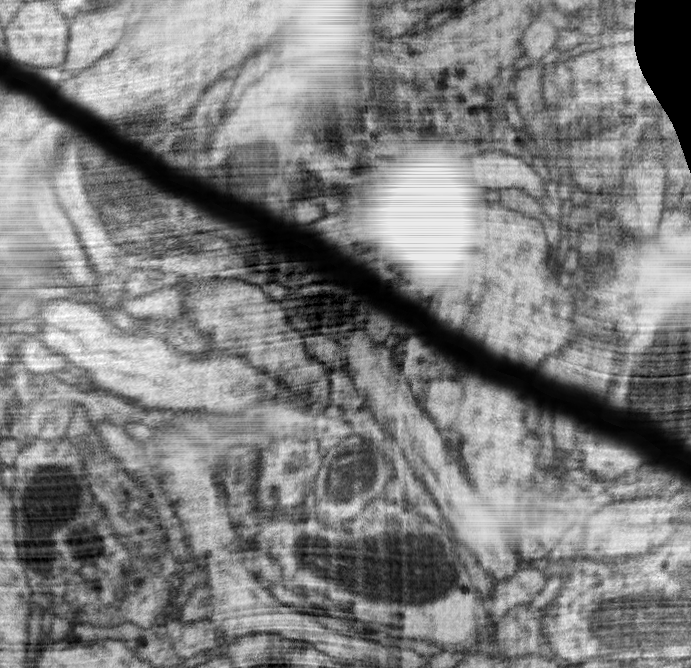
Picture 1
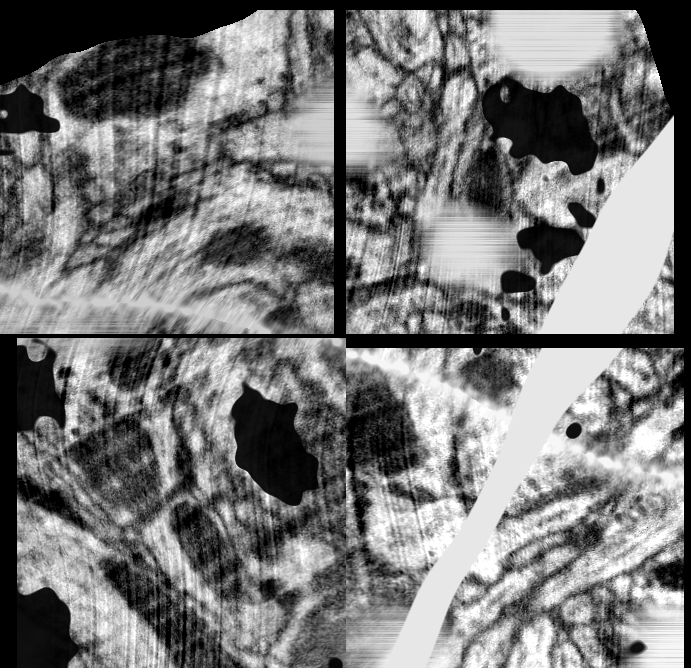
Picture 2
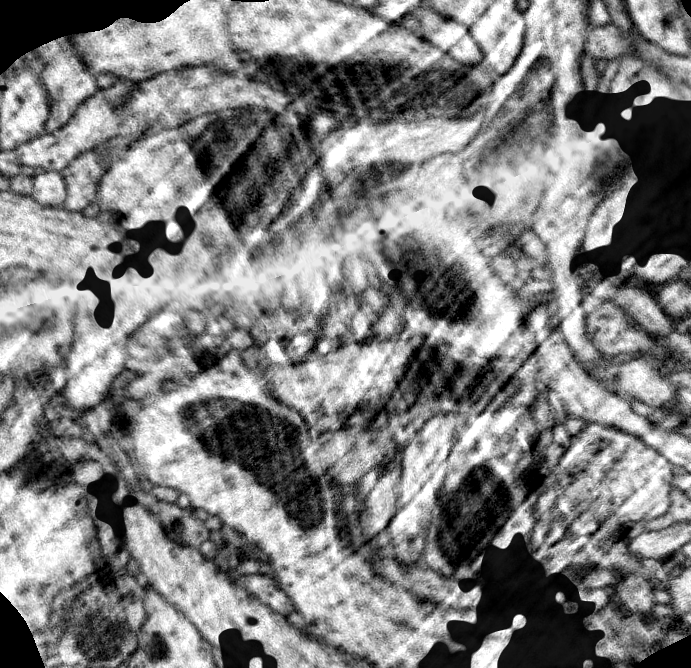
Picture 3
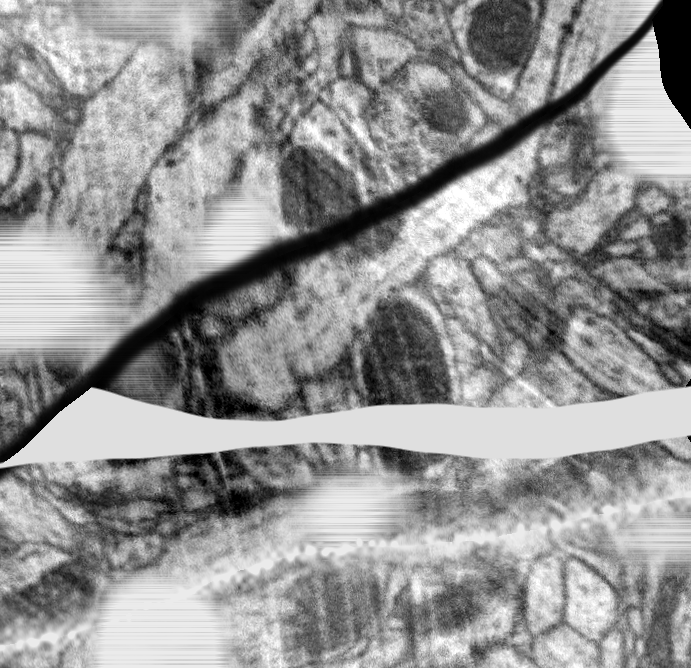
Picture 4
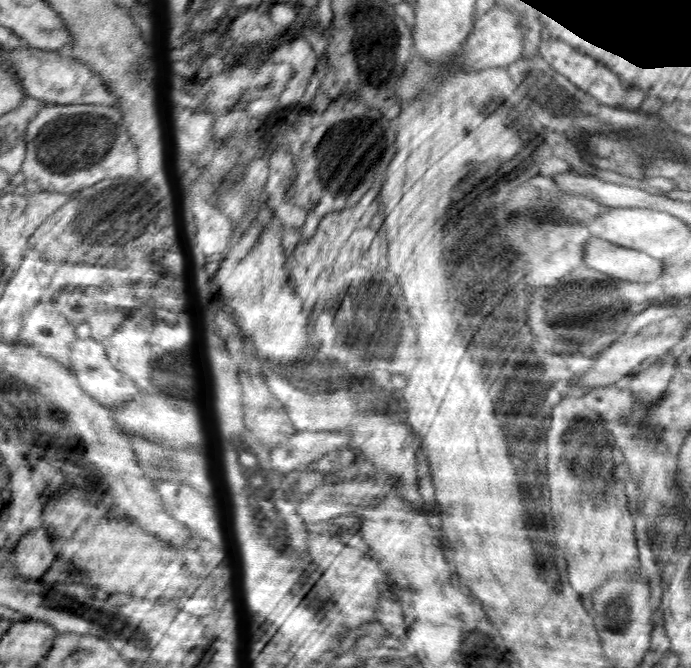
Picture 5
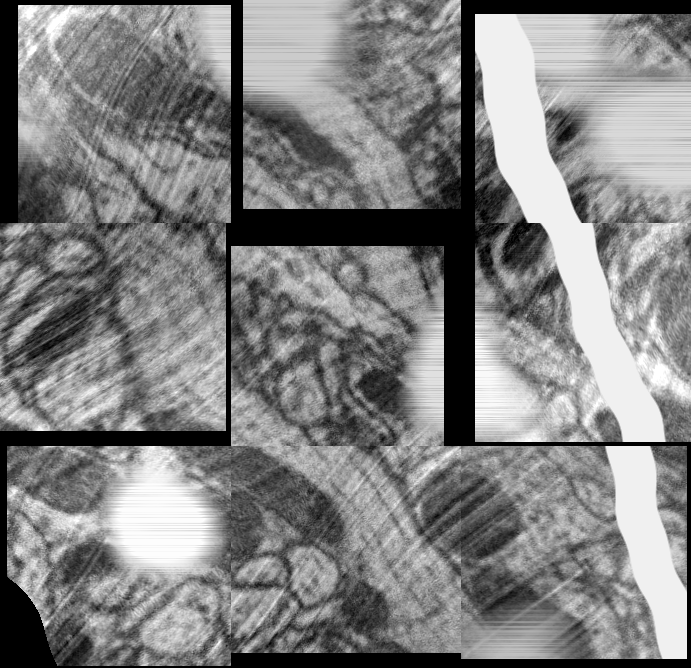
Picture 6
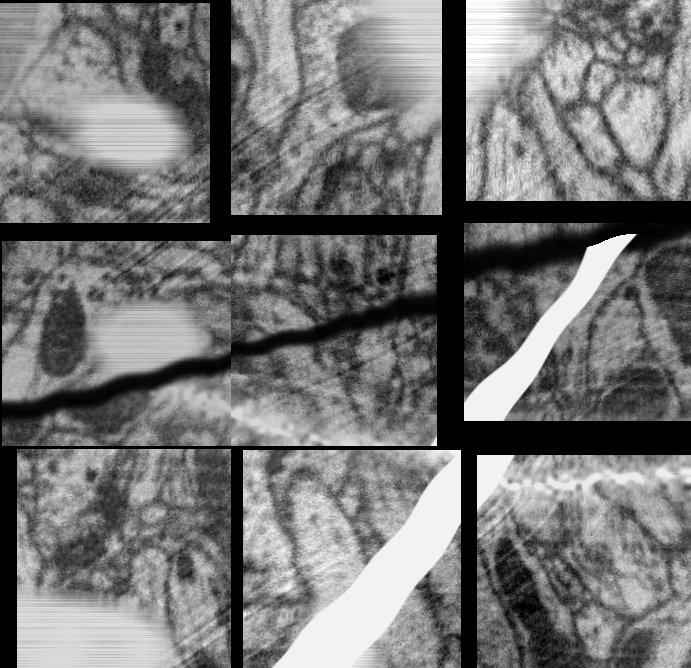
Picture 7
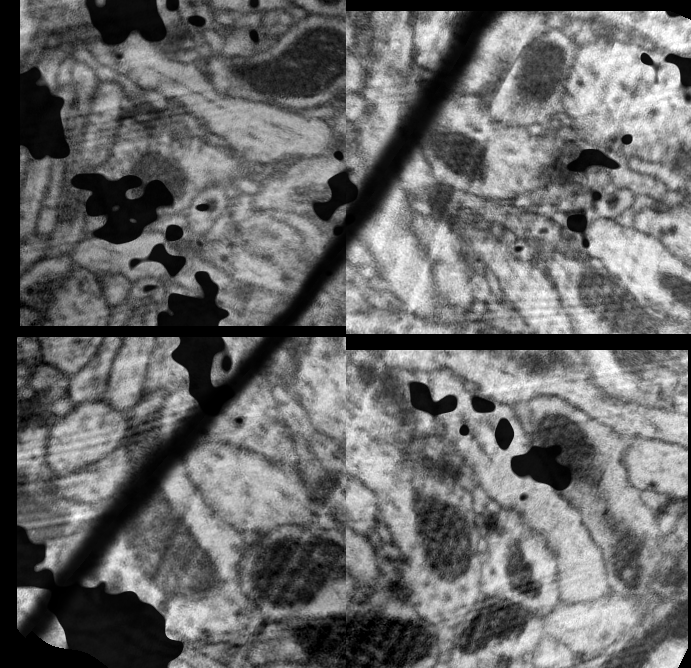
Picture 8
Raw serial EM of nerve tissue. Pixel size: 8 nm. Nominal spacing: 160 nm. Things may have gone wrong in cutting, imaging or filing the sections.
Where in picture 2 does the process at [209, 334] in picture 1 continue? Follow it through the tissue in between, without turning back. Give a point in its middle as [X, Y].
[433, 404]

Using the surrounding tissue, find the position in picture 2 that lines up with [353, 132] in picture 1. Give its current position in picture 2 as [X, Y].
[118, 430]

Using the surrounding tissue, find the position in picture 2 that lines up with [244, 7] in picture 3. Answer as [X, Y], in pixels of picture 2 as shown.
[76, 604]

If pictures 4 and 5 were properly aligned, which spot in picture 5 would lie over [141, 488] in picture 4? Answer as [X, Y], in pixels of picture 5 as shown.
[402, 587]

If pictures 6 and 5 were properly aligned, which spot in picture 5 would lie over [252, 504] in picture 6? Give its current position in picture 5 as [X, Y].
[536, 304]

